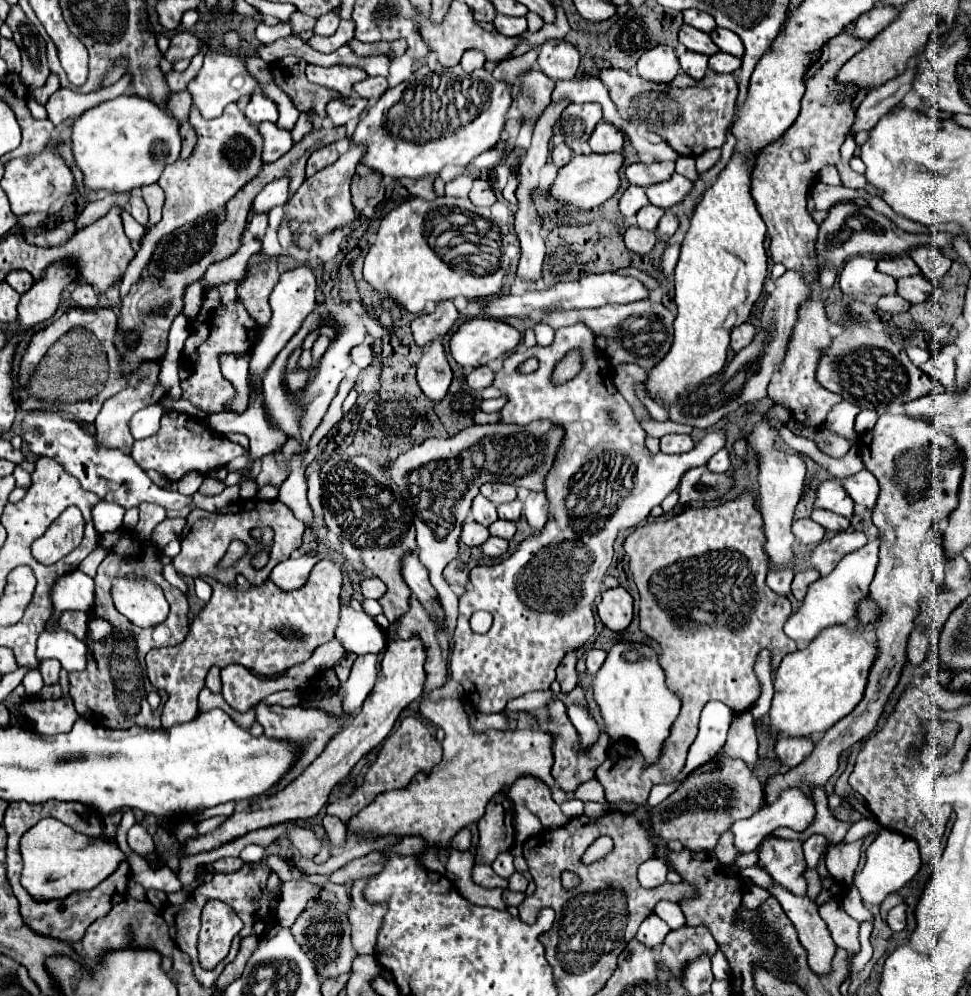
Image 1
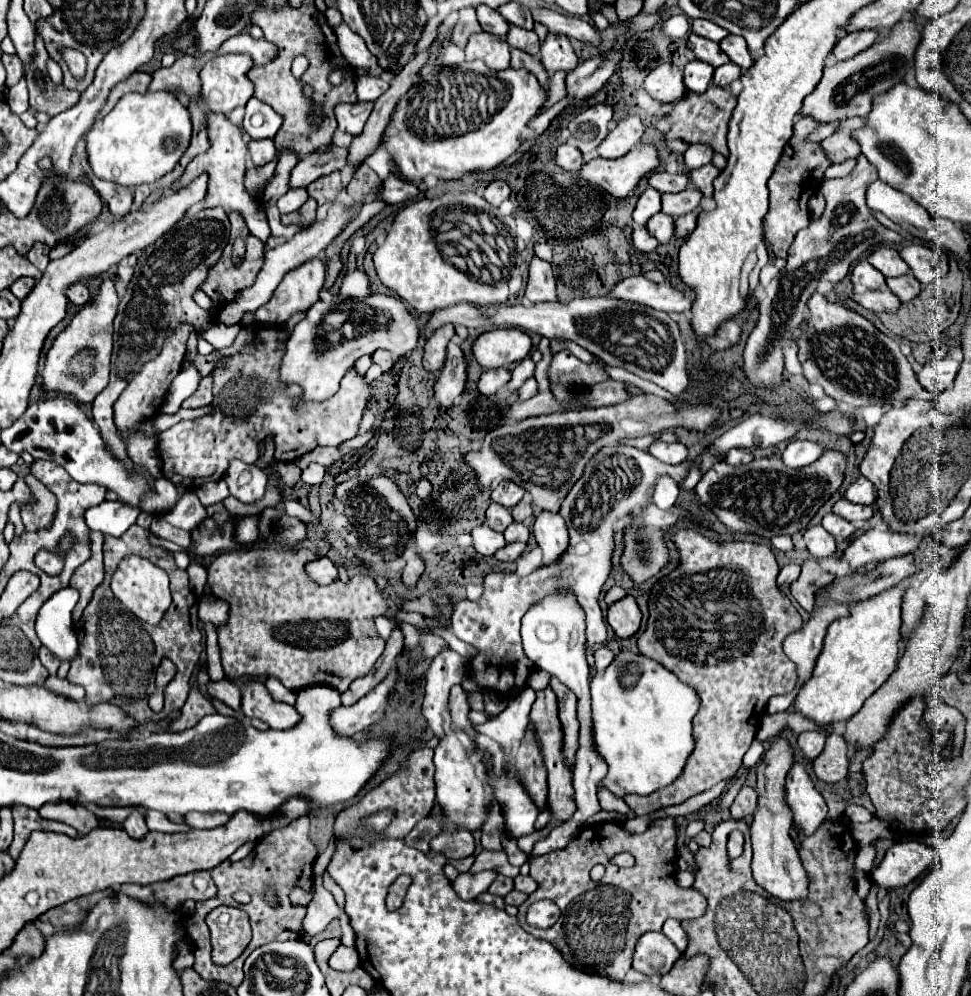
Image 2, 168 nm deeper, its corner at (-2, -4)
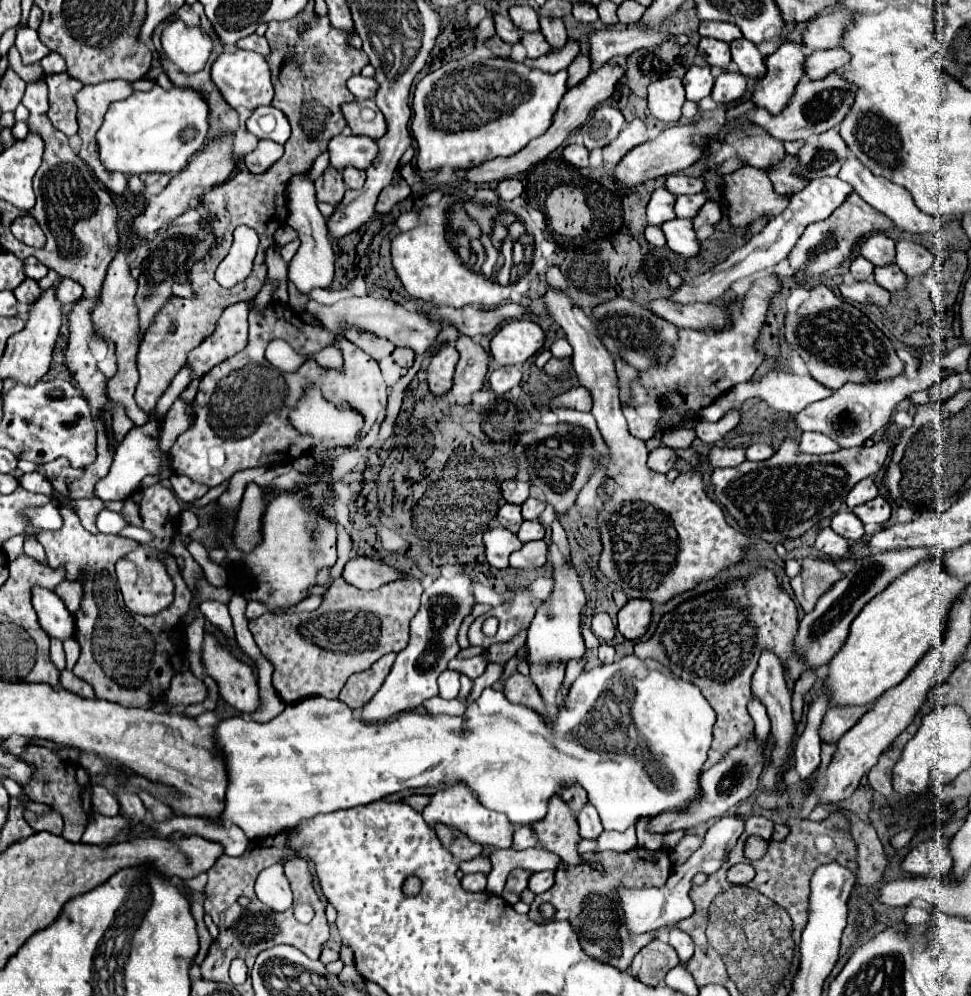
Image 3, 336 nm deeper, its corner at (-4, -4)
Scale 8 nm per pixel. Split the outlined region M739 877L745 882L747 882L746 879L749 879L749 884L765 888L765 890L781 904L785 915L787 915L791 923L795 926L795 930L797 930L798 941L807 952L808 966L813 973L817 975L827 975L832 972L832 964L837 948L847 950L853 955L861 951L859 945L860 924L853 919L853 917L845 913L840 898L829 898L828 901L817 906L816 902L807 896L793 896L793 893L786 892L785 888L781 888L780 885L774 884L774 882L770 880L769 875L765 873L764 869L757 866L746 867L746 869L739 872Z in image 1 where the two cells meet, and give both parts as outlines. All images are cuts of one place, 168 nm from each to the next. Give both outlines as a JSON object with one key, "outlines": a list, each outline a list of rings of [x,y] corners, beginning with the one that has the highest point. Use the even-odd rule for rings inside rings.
{"outlines":[[[[757,866],[746,867],[746,869],[739,872],[739,877],[741,877],[745,882],[747,882],[746,879],[749,879],[749,884],[754,884],[765,888],[765,890],[768,891],[772,897],[777,899],[779,904],[781,904],[781,908],[783,908],[783,911],[785,911],[785,915],[787,915],[791,923],[793,923],[795,926],[795,930],[797,930],[798,941],[807,952],[807,962],[808,966],[811,968],[811,971],[817,975],[830,974],[830,972],[833,970],[832,964],[837,947],[831,938],[831,933],[825,924],[825,921],[821,919],[821,916],[819,916],[816,902],[812,901],[807,896],[793,896],[793,893],[786,892],[785,888],[781,888],[780,885],[774,884],[774,882],[770,880],[769,875],[765,873],[764,869]]],[[[829,898],[822,905],[818,905],[821,919],[829,928],[831,938],[837,948],[847,950],[850,954],[861,951],[859,939],[859,922],[845,913],[840,898]]]]}

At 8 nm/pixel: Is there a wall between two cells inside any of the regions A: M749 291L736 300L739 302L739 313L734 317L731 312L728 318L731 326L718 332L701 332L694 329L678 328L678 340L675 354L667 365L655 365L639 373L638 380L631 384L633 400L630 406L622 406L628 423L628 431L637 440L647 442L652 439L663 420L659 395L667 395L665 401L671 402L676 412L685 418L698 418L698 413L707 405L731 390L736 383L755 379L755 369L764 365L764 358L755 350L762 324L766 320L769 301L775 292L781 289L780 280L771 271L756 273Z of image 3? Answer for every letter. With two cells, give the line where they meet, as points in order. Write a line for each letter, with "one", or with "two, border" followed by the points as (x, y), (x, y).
A: one

